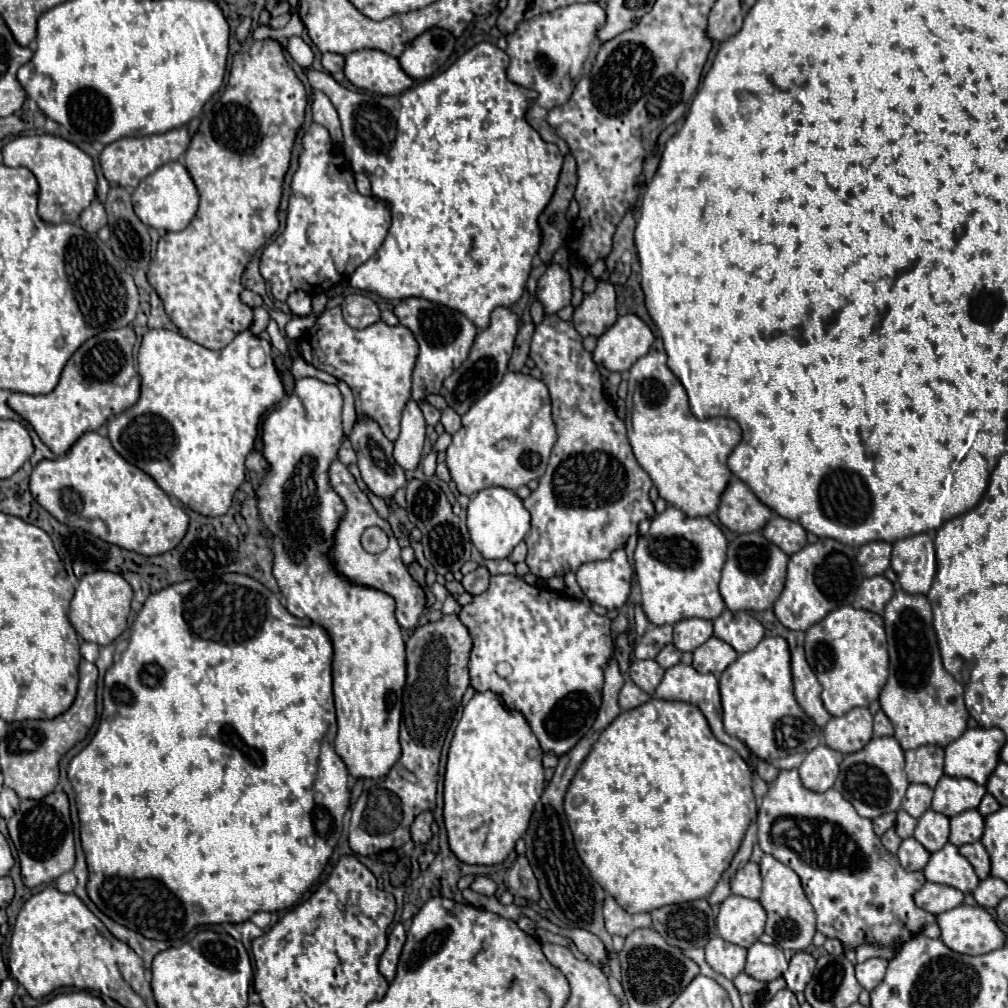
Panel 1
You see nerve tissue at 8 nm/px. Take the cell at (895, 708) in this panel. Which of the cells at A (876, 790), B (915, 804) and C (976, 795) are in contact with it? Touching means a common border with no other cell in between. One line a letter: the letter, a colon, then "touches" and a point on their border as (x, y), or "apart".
A: touches (898, 742)
B: apart
C: apart

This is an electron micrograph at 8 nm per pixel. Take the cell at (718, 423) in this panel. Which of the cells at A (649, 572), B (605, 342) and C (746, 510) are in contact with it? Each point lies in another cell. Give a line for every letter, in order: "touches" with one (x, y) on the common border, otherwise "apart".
A: touches (684, 513)
B: touches (638, 359)
C: touches (722, 493)

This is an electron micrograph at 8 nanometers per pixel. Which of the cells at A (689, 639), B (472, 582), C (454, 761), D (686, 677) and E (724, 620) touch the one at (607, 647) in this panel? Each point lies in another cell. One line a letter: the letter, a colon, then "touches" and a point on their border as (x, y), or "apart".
A: apart
B: touches (486, 589)
C: touches (519, 711)
D: apart
E: apart

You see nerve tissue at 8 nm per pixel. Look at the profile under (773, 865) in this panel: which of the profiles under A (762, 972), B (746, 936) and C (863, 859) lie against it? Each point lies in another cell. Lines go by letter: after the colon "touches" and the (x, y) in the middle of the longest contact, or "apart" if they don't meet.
A: touches (780, 948)
B: touches (765, 913)
C: touches (800, 882)

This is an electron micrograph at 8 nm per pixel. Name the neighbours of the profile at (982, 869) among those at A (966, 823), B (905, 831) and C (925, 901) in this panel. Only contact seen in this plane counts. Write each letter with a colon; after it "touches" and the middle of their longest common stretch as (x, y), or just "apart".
A: touches (969, 842)
B: apart
C: apart

